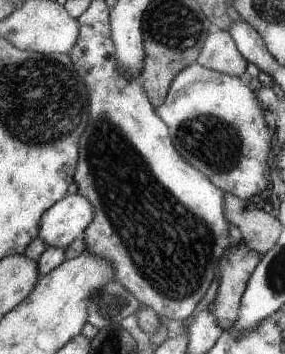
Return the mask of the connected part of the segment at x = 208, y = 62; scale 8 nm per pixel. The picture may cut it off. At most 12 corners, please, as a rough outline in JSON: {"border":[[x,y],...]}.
{"border":[[229,31],[210,33],[197,63],[237,77],[248,65]]}

